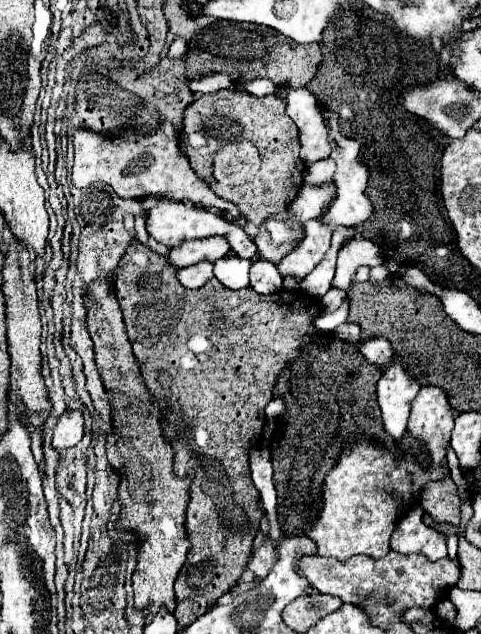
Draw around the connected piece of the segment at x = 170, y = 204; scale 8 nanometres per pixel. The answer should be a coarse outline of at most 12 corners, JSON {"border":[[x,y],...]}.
{"border":[[159,201],[145,215],[167,247],[219,235],[219,213],[189,201]]}

